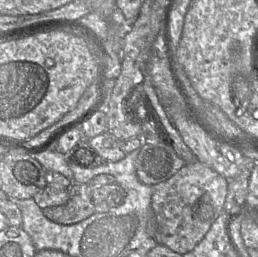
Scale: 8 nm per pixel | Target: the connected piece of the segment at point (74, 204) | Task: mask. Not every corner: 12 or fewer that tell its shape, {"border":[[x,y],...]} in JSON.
{"border":[[71,184],[65,204],[42,209],[72,225],[94,214],[92,188]]}

